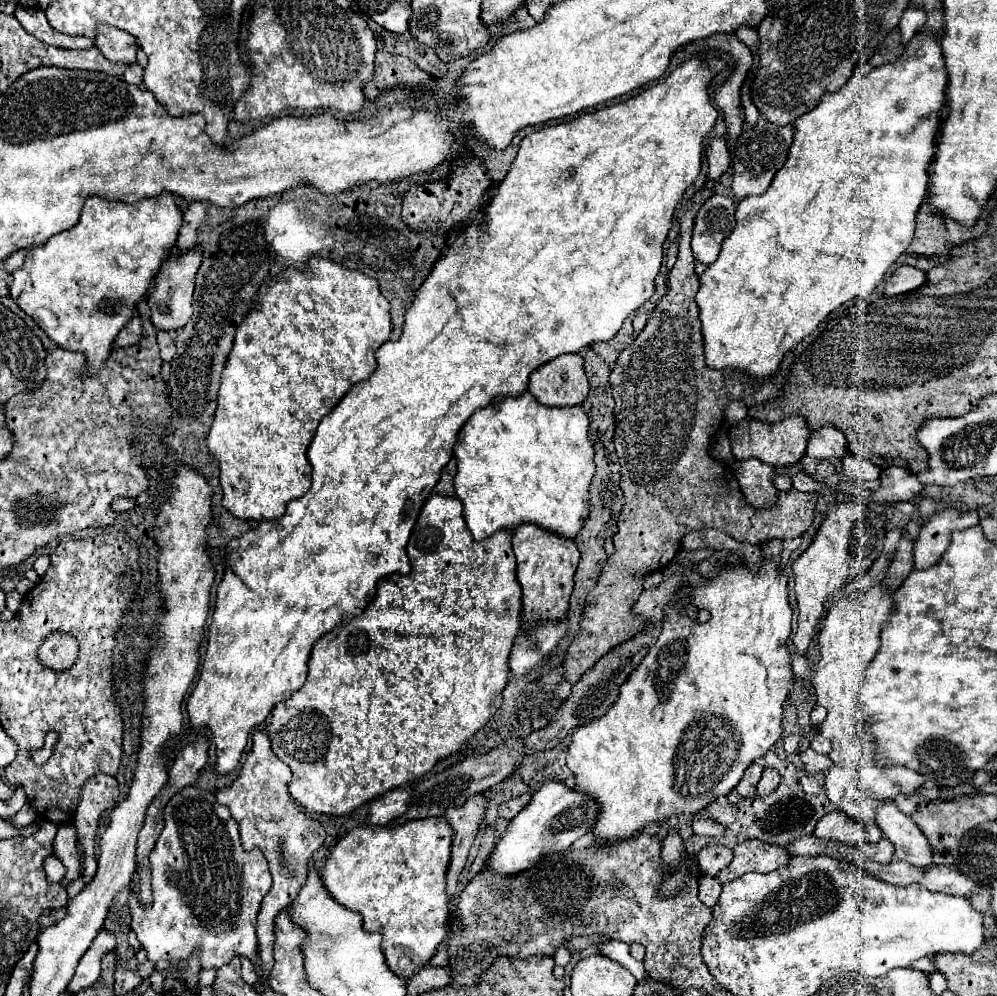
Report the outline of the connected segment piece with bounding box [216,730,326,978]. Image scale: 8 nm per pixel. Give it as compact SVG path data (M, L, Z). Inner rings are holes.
M254 732L254 744L248 752L248 758L234 782L230 782L226 788L222 788L216 798L220 804L226 804L240 824L240 836L242 846L246 850L260 848L264 858L268 860L270 874L274 878L272 890L264 896L262 908L258 914L258 942L260 942L260 958L264 962L264 970L260 972L260 978L266 978L274 958L272 958L272 946L274 946L274 918L282 908L288 908L288 904L294 902L296 892L302 888L308 872L308 862L312 854L322 846L326 832L324 826L310 818L288 794L288 784L292 780L292 770L288 764L278 760L274 752L270 750L270 738L262 732ZM280 854L284 856L284 864L280 862Z

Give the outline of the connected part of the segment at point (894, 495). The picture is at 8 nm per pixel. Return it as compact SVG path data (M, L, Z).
M884 468L880 474L880 486L872 492L872 500L878 504L894 504L894 502L910 502L922 496L924 484L904 468Z

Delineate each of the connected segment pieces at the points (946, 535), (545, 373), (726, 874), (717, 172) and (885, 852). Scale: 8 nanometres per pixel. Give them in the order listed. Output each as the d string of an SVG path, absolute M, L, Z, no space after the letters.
M944 508L936 512L928 522L924 522L918 540L914 542L914 566L932 566L942 552L946 552L952 532L966 530L978 524L978 512L962 512L956 508Z
M564 354L534 370L528 392L544 406L580 406L590 392L582 356Z
M744 840L734 848L734 860L728 868L720 870L716 878L726 884L748 872L772 872L786 864L788 854L784 848L760 840Z
M708 138L706 158L708 158L708 178L710 180L720 180L732 172L730 154L728 154L724 138Z
M882 838L878 844L870 844L864 852L868 858L872 858L874 862L880 862L880 864L888 864L894 856L894 848L892 848L890 840L886 840L886 838Z

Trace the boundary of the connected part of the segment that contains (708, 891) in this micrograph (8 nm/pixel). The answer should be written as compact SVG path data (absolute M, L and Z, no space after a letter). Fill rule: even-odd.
M700 876L700 902L706 904L708 908L714 908L714 904L718 902L718 896L720 896L720 890L722 890L722 884L718 884L714 878L708 878L708 876Z

